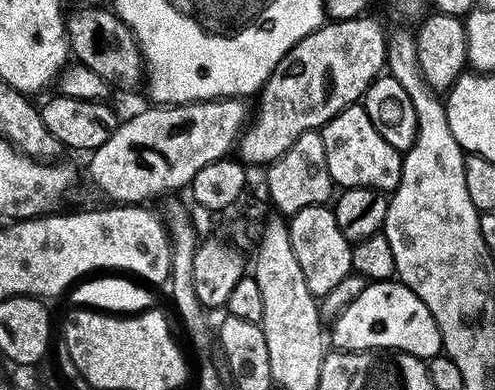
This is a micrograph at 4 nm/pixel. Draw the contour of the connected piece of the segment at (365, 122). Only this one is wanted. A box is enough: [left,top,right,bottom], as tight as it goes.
[322,106,404,193]

